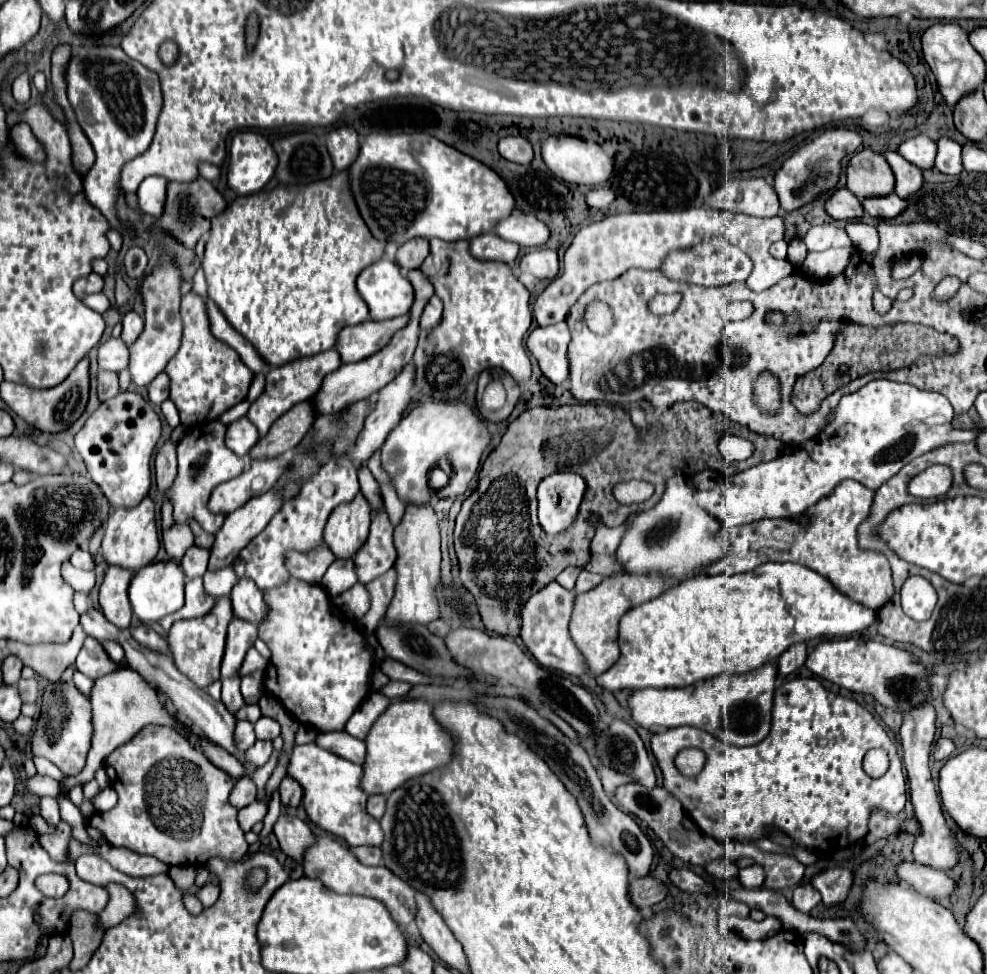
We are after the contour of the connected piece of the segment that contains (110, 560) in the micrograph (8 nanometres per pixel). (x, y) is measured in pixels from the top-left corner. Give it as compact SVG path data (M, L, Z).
M150 497L142 499L132 509L116 509L108 517L104 525L104 539L102 539L102 557L108 567L116 565L120 569L128 569L130 573L140 571L142 567L150 565L160 549L160 539L156 531L156 515L154 503Z

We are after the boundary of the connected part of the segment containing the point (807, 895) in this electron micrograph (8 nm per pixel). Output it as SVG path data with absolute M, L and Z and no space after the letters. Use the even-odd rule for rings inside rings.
M811 884L799 885L795 888L794 899L792 899L794 909L810 915L810 911L820 902L821 895ZM800 893L802 893L802 895L800 895Z

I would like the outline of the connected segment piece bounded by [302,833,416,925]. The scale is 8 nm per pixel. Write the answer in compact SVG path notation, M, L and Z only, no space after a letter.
M328 833L316 835L316 841L304 851L302 859L304 875L310 879L320 879L328 889L336 893L350 893L350 895L366 895L380 899L392 917L400 921L400 925L408 925L414 921L416 903L414 903L414 889L400 877L396 877L388 867L366 867L356 861L356 855L350 851L348 845L338 841Z

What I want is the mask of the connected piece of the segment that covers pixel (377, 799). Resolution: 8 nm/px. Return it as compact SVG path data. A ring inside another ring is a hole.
M370 795L368 797L368 813L372 813L374 819L380 819L386 809L386 795Z

